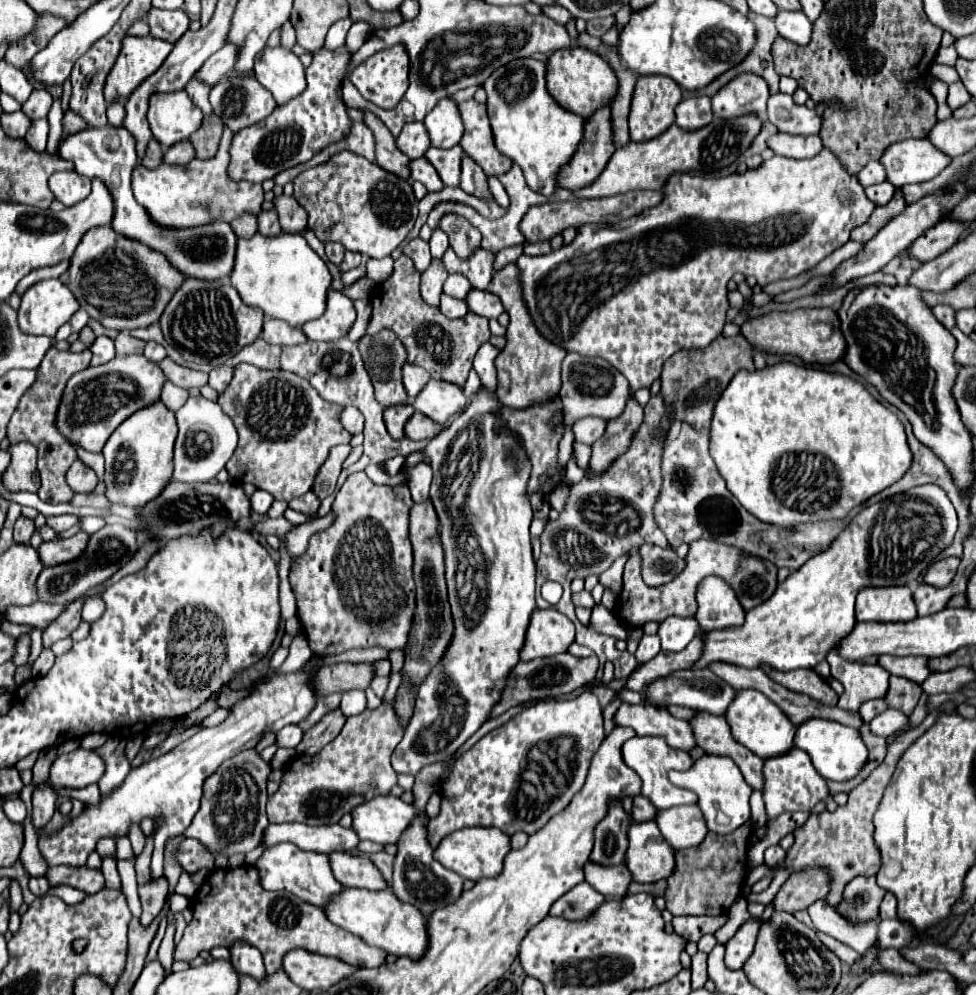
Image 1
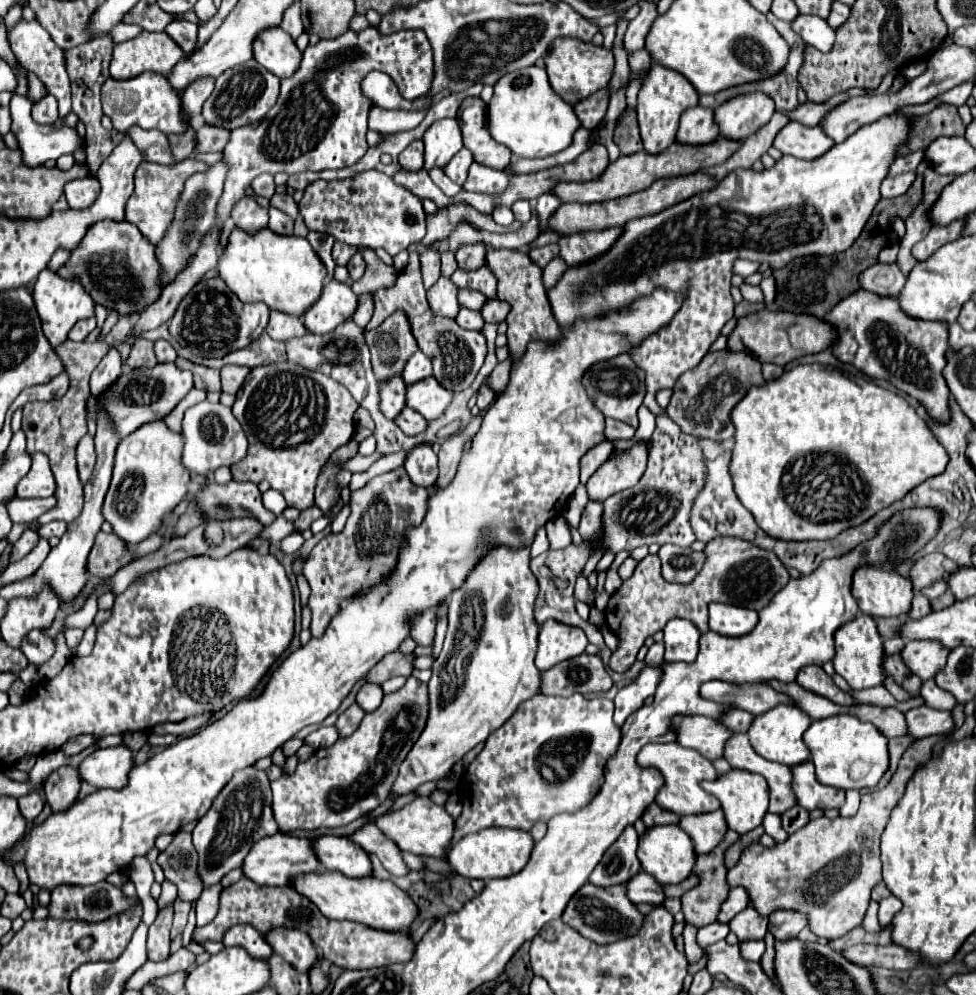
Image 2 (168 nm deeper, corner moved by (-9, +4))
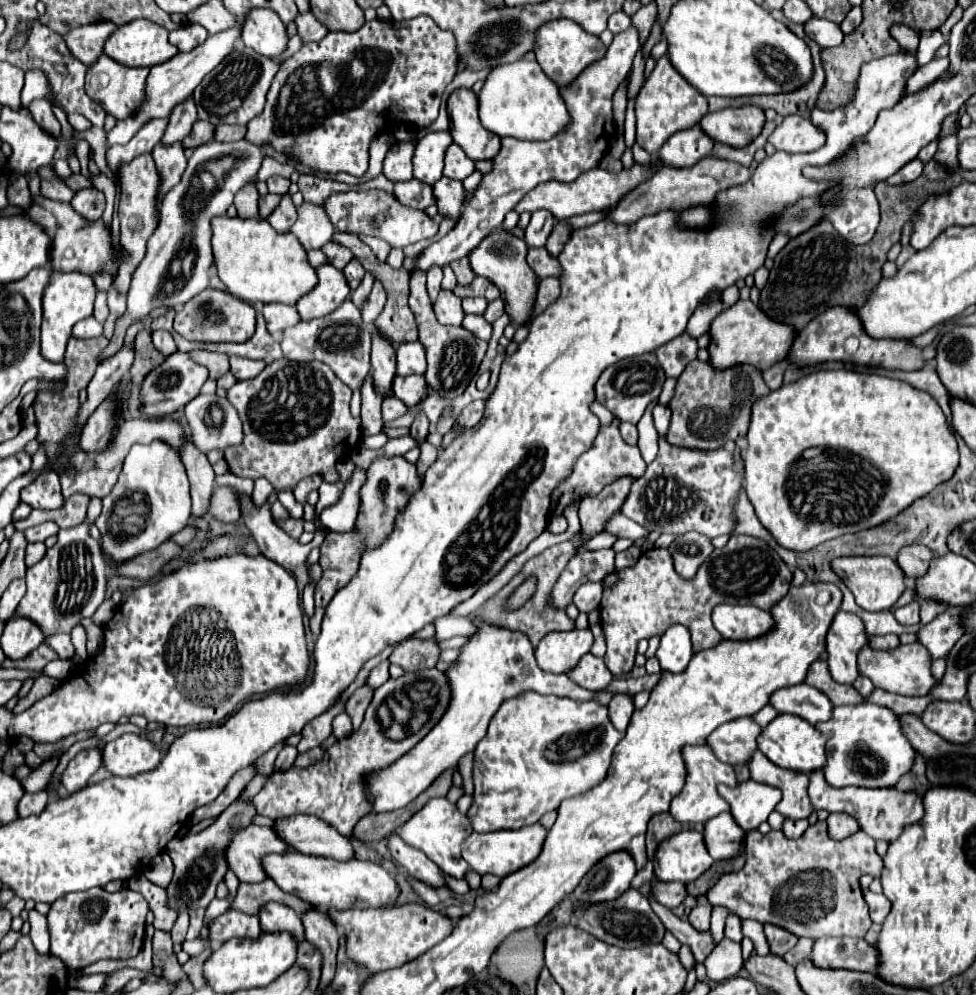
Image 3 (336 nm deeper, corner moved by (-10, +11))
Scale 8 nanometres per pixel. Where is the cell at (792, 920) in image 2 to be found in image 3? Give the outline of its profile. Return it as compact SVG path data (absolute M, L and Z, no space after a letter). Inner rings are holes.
M764 925L764 933L768 937L768 943L770 943L770 951L774 955L784 955L786 951L790 951L798 937L796 935L790 935L790 931L786 931L784 927L774 927L774 925Z

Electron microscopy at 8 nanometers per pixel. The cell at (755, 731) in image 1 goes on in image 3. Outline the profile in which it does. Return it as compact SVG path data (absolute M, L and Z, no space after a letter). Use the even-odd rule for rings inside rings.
M778 715L772 719L764 729L762 735L758 737L758 749L776 765L786 767L786 769L796 769L810 773L814 769L822 769L826 763L826 753L824 753L824 743L826 737L818 735L816 727L806 723L806 719L798 719L798 715Z

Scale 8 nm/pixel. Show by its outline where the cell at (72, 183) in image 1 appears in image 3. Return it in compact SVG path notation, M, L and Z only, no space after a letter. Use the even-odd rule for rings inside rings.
M86 187L74 193L72 207L86 219L98 219L104 213L104 193L96 187Z

